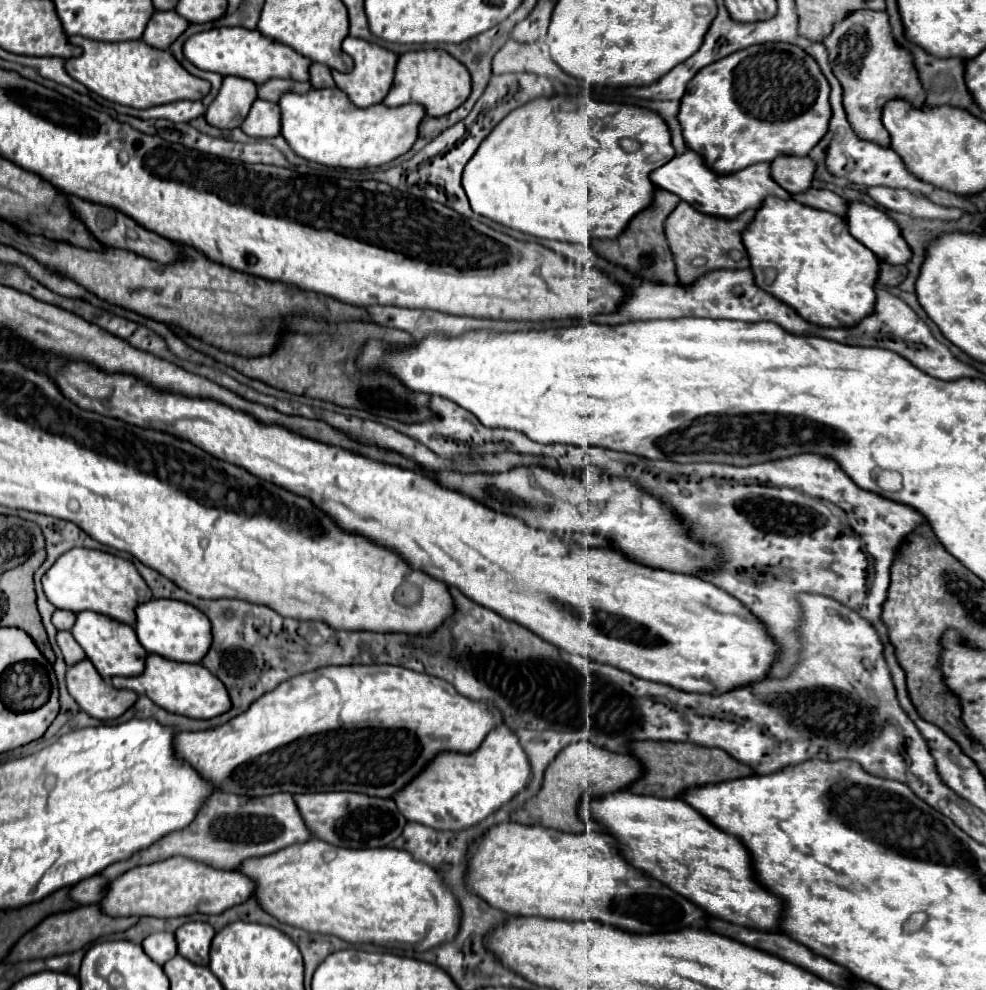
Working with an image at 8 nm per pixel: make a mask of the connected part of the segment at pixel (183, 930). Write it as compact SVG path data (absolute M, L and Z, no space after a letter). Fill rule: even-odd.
M187 922L187 924L183 924L175 932L179 954L185 956L187 960L195 962L195 964L207 966L213 936L215 936L215 930L207 922Z

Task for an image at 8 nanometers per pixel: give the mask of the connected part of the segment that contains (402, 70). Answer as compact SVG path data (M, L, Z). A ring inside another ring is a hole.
M415 50L399 56L395 68L393 88L385 96L383 104L389 108L403 104L421 104L427 116L445 116L459 108L471 94L471 78L467 68L459 64L451 54L443 50Z

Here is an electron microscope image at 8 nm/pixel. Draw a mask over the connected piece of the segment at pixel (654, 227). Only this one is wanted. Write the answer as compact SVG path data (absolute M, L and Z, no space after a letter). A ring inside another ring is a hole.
M657 188L653 204L647 210L639 212L629 222L629 226L625 228L625 232L621 236L617 236L615 240L607 240L607 242L593 240L591 248L595 250L597 256L601 256L601 258L605 258L613 264L623 266L625 270L629 270L631 274L635 274L643 280L677 286L679 280L677 280L677 274L675 274L673 256L671 256L671 250L667 248L667 240L665 240L665 234L663 234L663 222L675 210L677 204L679 204L679 196L675 196L671 192L663 192L661 188Z

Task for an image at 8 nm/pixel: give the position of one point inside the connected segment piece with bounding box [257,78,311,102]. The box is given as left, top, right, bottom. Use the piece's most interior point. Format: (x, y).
(271, 90)

